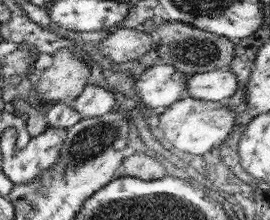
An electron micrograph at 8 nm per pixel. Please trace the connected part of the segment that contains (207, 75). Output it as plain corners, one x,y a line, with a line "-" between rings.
229,68
206,71
188,77
185,97
228,106
237,87
237,77

